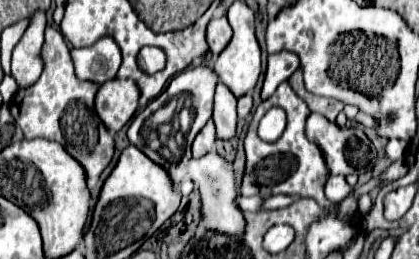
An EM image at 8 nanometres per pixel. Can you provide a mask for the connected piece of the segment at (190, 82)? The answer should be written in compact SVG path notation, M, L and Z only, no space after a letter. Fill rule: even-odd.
M194 67L194 69L182 71L180 75L176 75L170 81L166 91L162 95L158 95L145 109L148 113L155 113L156 109L160 109L160 105L168 103L170 97L180 95L180 93L188 93L190 99L192 99L192 109L194 109L194 121L192 121L192 127L190 127L190 131L186 135L186 141L190 145L194 141L194 135L212 117L214 83L218 83L218 77L208 67Z

